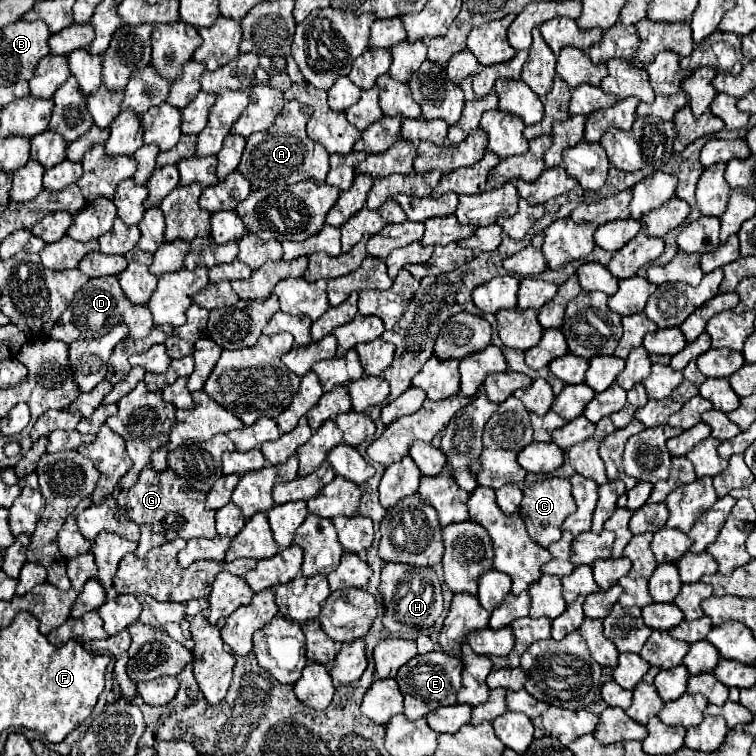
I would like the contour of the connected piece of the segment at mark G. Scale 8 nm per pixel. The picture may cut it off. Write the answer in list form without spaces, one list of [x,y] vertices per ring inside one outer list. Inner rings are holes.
[[[147,464],[139,472],[137,482],[129,490],[123,490],[117,496],[117,502],[119,502],[119,508],[125,510],[127,516],[133,522],[137,522],[139,526],[149,524],[157,534],[163,534],[167,540],[175,540],[175,538],[191,540],[191,538],[215,538],[217,536],[217,532],[215,532],[215,512],[211,512],[211,510],[205,508],[205,498],[207,498],[205,492],[193,490],[193,486],[185,478],[179,478],[175,474],[175,470],[171,470],[169,466],[165,470],[155,470],[151,464]]]

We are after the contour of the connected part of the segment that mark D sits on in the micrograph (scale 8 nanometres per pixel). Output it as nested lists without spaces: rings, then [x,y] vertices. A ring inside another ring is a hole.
[[[103,276],[103,278],[89,280],[81,290],[77,290],[73,302],[67,306],[67,310],[55,322],[55,326],[51,330],[51,338],[61,340],[65,344],[71,344],[79,338],[99,338],[103,334],[107,334],[107,328],[115,326],[117,322],[127,322],[131,338],[143,338],[153,328],[153,318],[151,318],[149,308],[145,304],[131,302],[123,294],[117,276]]]

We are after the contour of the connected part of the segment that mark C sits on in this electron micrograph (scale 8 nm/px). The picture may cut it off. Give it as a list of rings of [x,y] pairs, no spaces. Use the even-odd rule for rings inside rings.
[[[547,478],[541,482],[533,482],[523,490],[523,502],[521,502],[521,518],[525,522],[525,528],[537,544],[543,548],[549,548],[553,542],[561,538],[561,524],[563,520],[575,512],[575,502],[571,496],[571,482],[569,478]]]

